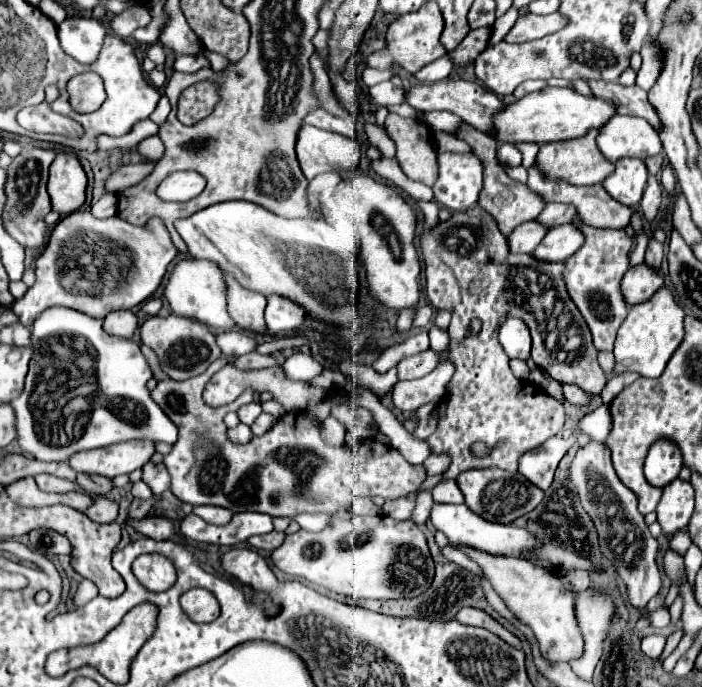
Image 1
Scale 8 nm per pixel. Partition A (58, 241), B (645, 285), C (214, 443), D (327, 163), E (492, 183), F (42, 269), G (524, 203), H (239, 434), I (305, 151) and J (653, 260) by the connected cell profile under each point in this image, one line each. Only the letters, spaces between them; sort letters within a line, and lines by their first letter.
A F
B
C
D I
E G
H
J

